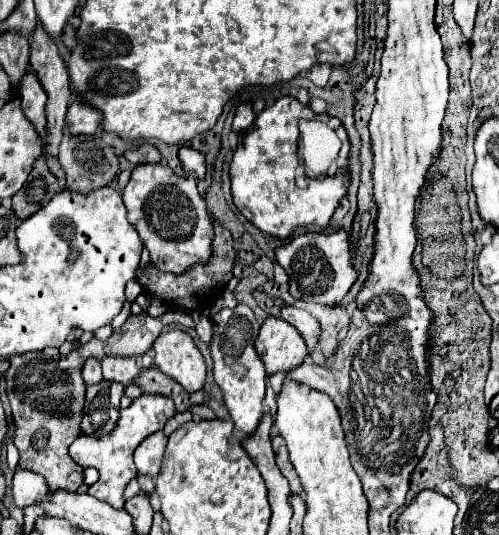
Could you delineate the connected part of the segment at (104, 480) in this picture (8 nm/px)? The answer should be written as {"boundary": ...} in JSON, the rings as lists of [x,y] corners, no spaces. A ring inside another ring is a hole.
{"boundary":[[[143,393],[141,397],[133,399],[133,403],[127,409],[119,411],[119,421],[115,425],[113,431],[105,433],[105,435],[81,435],[71,447],[69,447],[69,455],[73,457],[73,461],[81,467],[95,467],[101,477],[95,485],[89,487],[89,495],[103,499],[105,503],[109,503],[115,509],[121,509],[125,499],[123,499],[123,491],[129,485],[131,479],[137,477],[137,469],[133,465],[133,451],[137,449],[137,445],[151,433],[163,429],[165,421],[169,417],[175,415],[175,403],[173,399],[165,397],[165,395],[147,395]]]}

